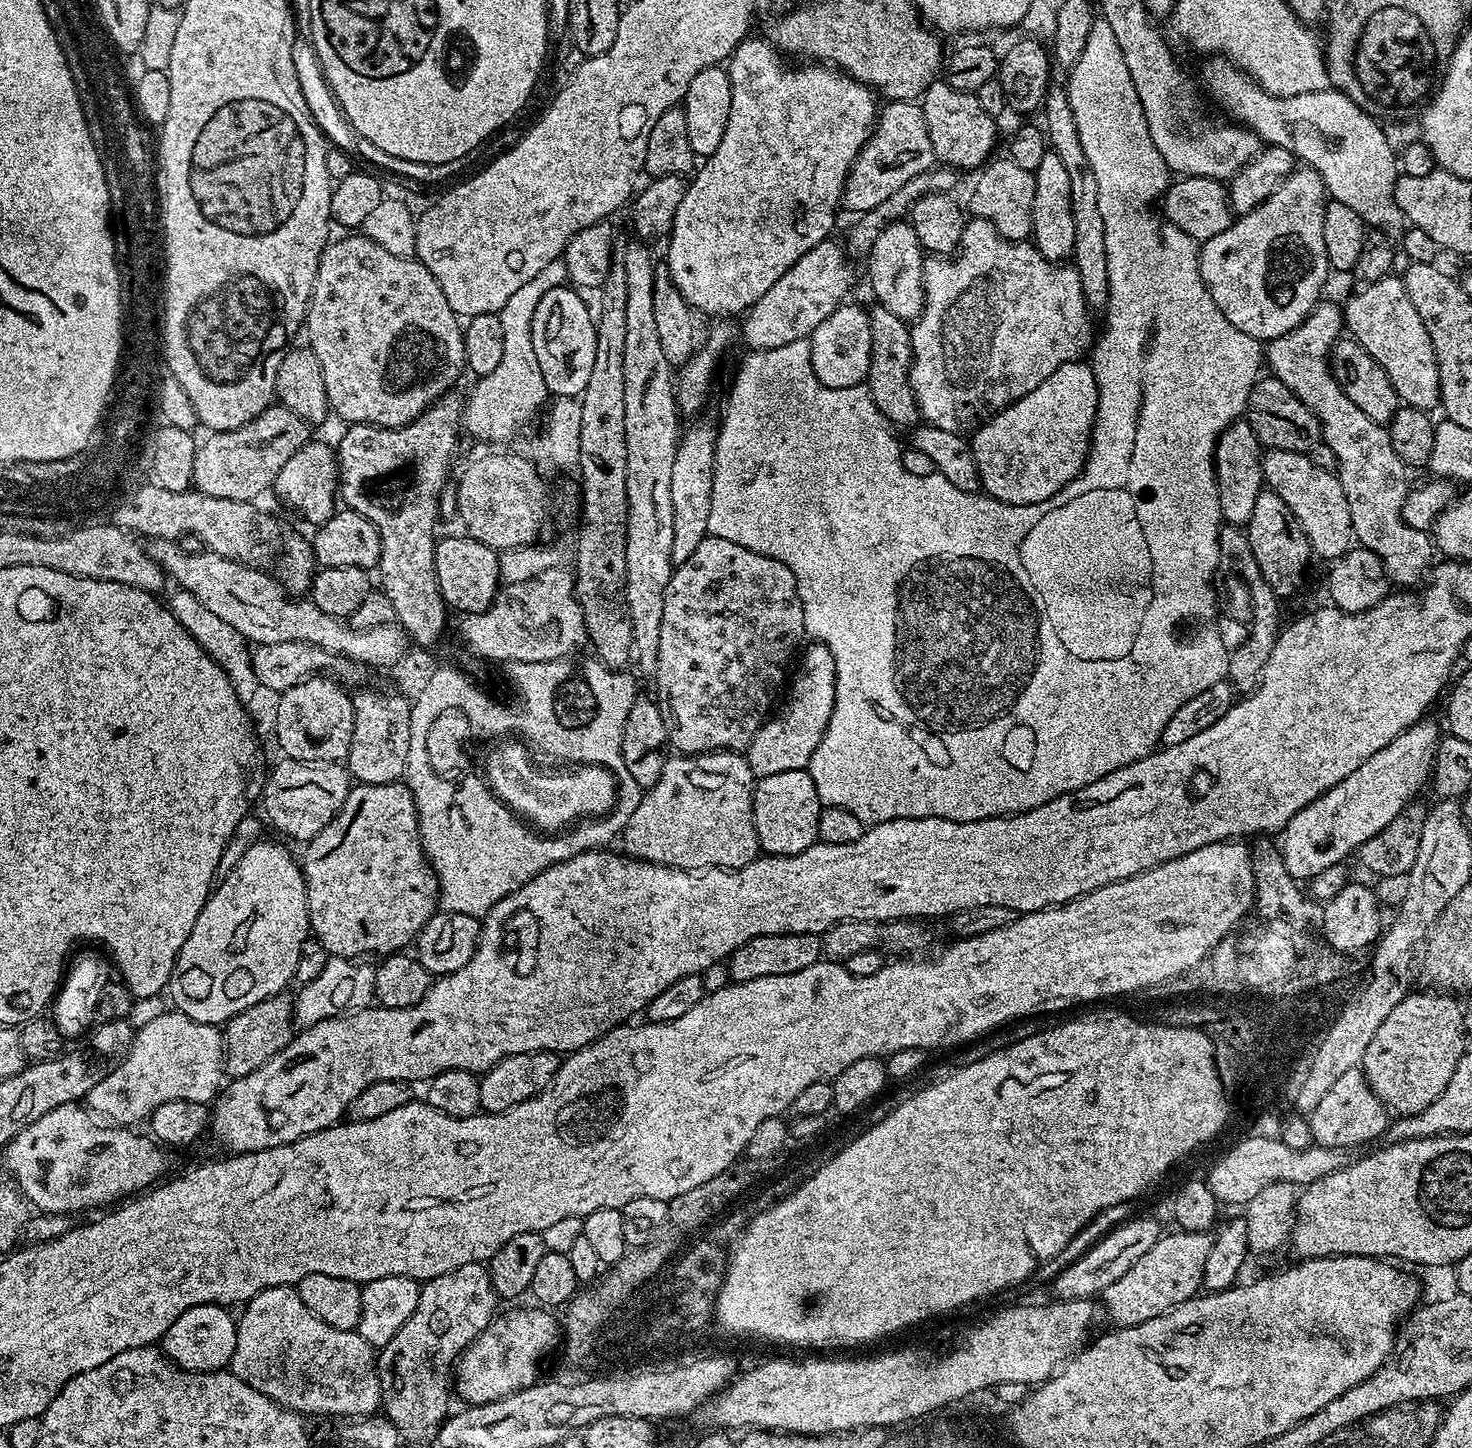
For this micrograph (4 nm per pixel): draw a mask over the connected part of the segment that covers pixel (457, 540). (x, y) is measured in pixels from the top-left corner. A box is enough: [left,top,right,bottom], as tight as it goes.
[436,534,501,614]

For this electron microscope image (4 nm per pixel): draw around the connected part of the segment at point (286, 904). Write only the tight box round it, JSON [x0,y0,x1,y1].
[167,840,310,1026]

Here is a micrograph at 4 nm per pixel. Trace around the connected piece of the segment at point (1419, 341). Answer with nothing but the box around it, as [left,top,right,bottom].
[1342,274,1440,409]

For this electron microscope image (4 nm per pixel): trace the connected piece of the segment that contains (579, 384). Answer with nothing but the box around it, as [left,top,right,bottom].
[532,287,596,398]

